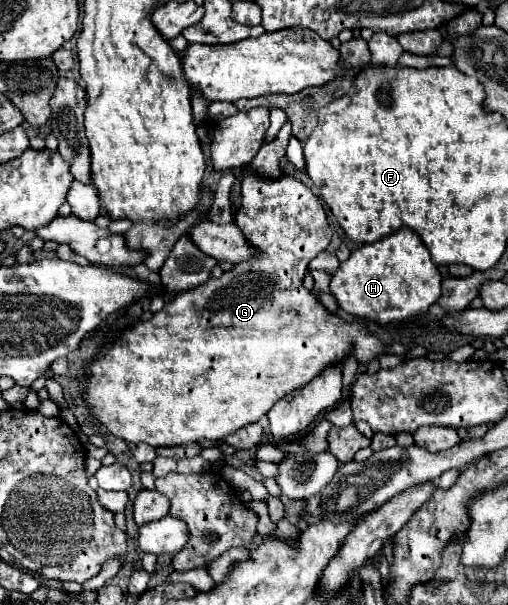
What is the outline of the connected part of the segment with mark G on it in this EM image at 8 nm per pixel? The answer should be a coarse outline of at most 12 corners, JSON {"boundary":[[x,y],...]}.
{"boundary":[[243,168],[261,256],[79,378],[125,442],[221,440],[383,344],[305,290],[319,198]]}

